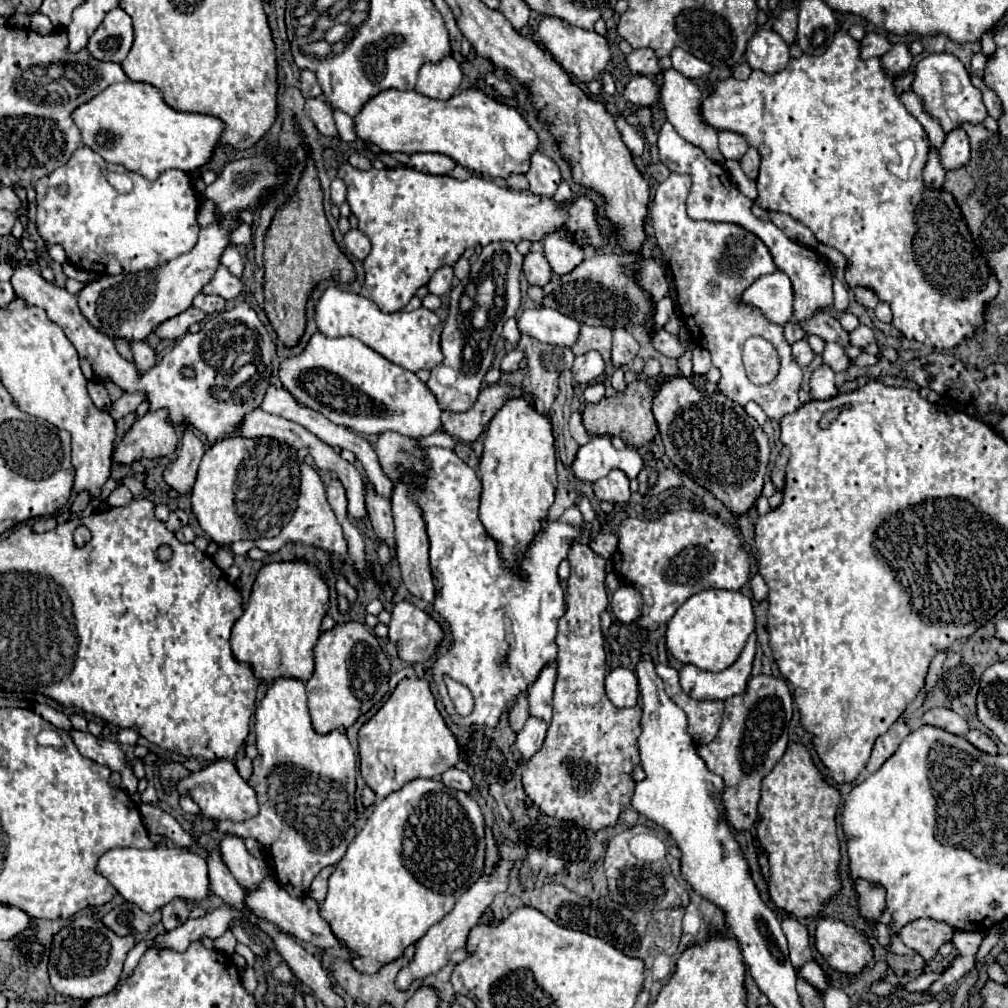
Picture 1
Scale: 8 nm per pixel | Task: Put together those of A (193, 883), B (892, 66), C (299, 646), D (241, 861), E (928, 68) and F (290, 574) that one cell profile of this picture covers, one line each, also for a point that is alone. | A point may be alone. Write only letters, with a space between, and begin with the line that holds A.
A
B
C F
D
E

